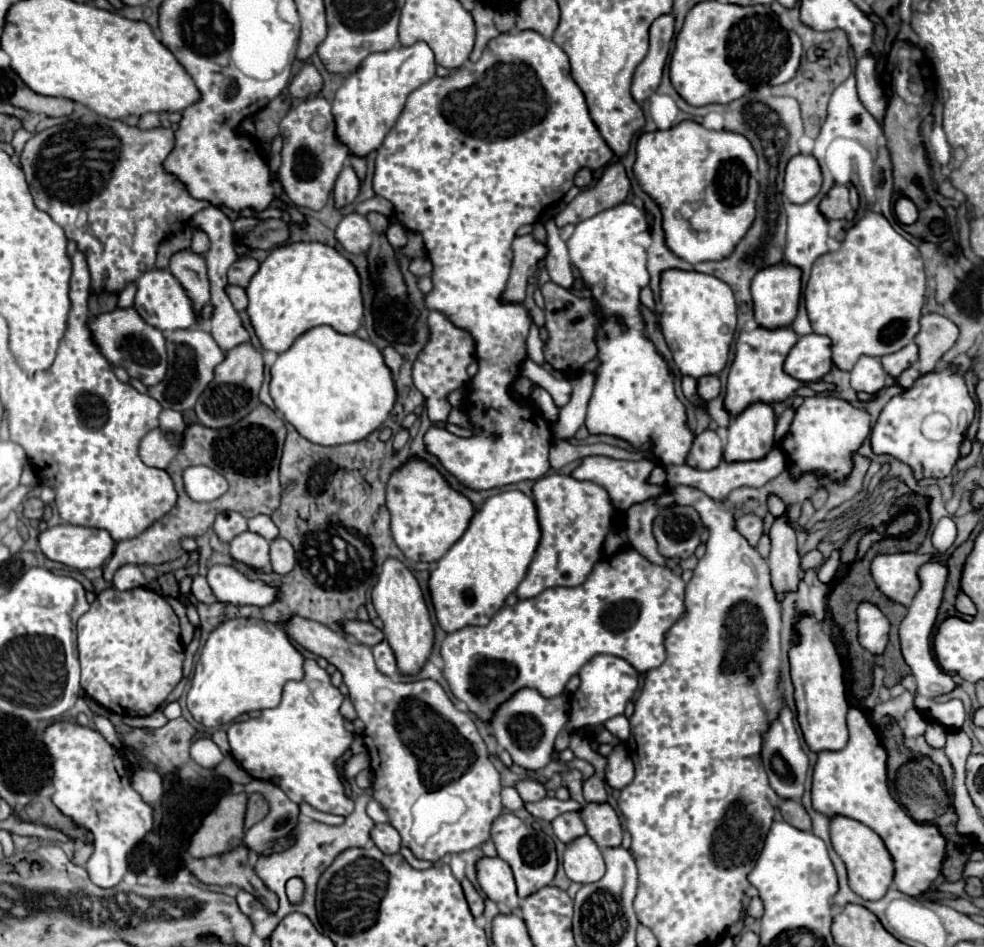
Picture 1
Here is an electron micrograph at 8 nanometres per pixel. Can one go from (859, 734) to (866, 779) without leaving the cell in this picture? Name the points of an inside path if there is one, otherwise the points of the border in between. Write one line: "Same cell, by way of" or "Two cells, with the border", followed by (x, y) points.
Same cell, by way of (868, 758)

